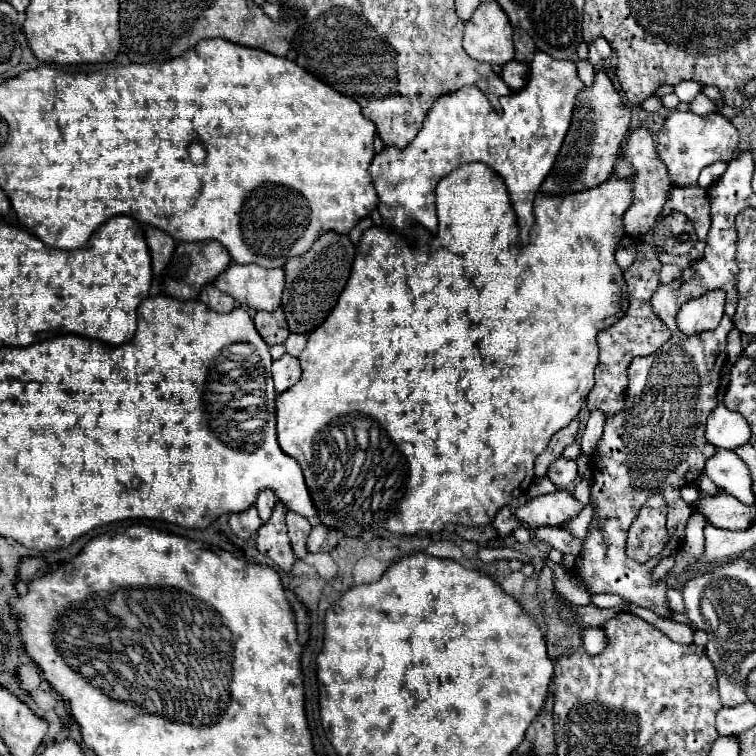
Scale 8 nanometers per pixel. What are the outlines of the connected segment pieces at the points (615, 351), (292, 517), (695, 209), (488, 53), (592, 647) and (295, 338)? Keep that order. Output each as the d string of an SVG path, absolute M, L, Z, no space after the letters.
M623 236L619 242L619 248L633 248L635 260L633 264L623 270L623 278L627 282L627 294L629 294L629 310L621 320L617 320L613 326L601 330L597 334L599 344L599 364L595 370L595 386L587 396L587 408L589 412L601 410L605 418L619 414L625 408L627 398L627 366L635 356L647 356L655 350L659 350L669 338L671 330L665 326L665 322L653 312L651 296L659 286L659 272L661 262L657 258L657 252L653 246L649 246L643 240L635 240L631 236Z
M289 512L287 514L287 528L289 528L289 538L291 538L291 546L297 558L305 558L307 556L307 538L311 532L311 524L305 516Z
M699 186L673 188L667 196L667 202L663 206L661 215L667 216L673 210L685 212L687 218L693 222L699 240L705 242L707 230L709 230L709 198L707 198L707 192Z
M497 2L477 6L465 24L463 48L471 58L487 64L503 66L513 60L513 28Z
M583 628L581 630L581 640L583 640L583 648L589 654L601 654L601 650L605 650L607 646L607 634L603 628Z
M289 334L289 338L285 340L285 348L287 348L287 352L291 354L291 356L299 356L301 354L301 350L305 348L305 344L307 344L307 336L305 334Z

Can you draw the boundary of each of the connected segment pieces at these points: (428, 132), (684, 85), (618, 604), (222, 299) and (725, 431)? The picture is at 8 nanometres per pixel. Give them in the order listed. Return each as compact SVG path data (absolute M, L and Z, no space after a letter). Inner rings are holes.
M537 50L529 64L529 82L519 92L501 96L501 114L495 114L489 100L477 86L465 86L457 92L439 96L427 112L423 128L407 148L387 146L379 152L369 174L379 196L379 212L383 224L399 232L409 232L421 224L437 230L435 186L437 182L463 162L485 162L507 184L515 214L521 226L521 244L527 244L529 230L535 224L533 200L545 176L549 174L563 138L569 130L575 96L583 82L571 60L557 60Z
M681 82L675 86L675 94L681 102L691 102L701 92L701 84L697 82Z
M595 594L591 596L593 604L599 606L599 608L619 608L619 610L629 610L629 602L625 602L623 598L613 598L609 594Z
M209 284L209 286L205 286L205 290L201 290L201 294L199 294L199 300L203 302L203 304L207 304L211 310L215 310L215 312L229 312L229 310L233 310L233 298L229 296L229 294L223 294L221 290L217 290L213 284Z
M719 404L707 418L705 438L717 448L735 450L751 438L751 428L741 414L731 412L723 404Z

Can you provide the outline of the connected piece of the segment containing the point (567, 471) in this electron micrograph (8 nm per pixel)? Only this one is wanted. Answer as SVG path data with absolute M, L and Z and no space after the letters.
M557 458L557 462L553 462L553 466L549 466L547 476L551 478L551 482L557 488L567 488L577 478L577 464L575 464L575 460Z

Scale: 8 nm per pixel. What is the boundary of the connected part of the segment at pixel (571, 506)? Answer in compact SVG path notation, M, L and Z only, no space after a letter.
M557 490L517 506L515 516L533 528L563 526L569 518L579 514L581 508L583 506L567 490Z

